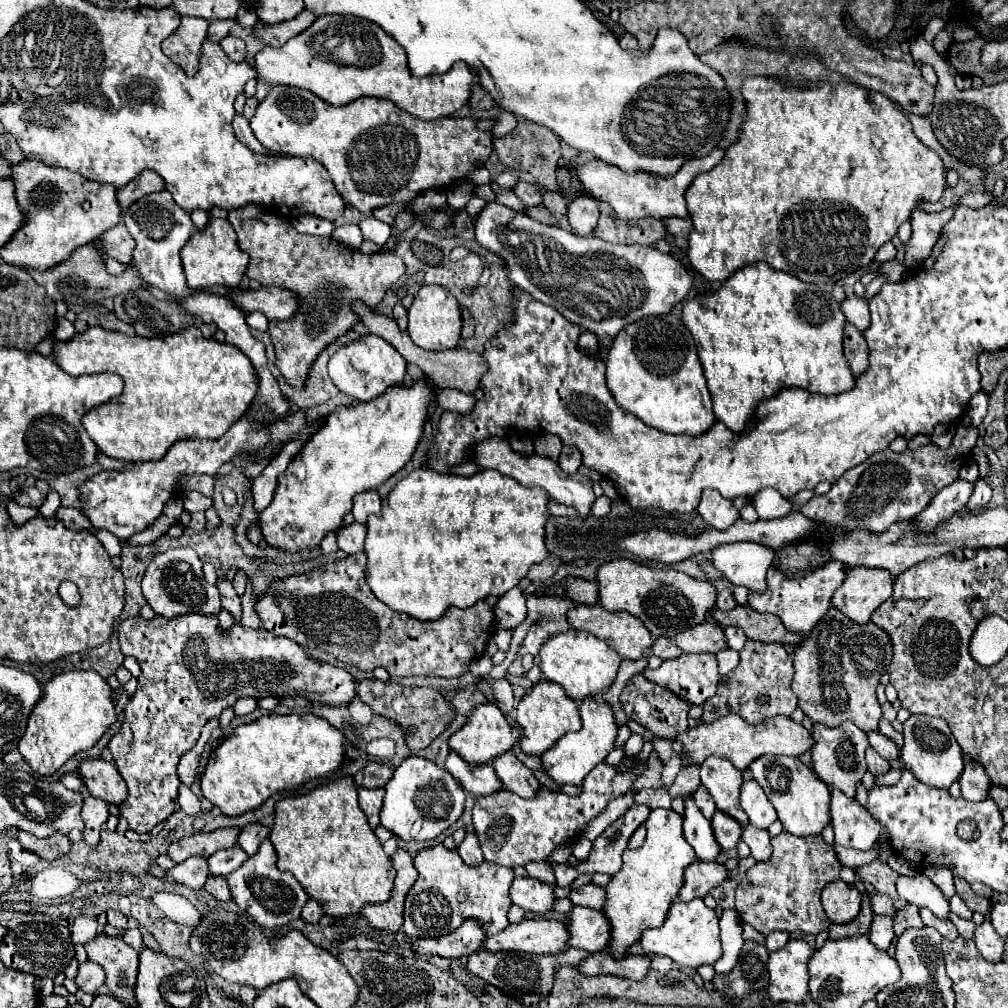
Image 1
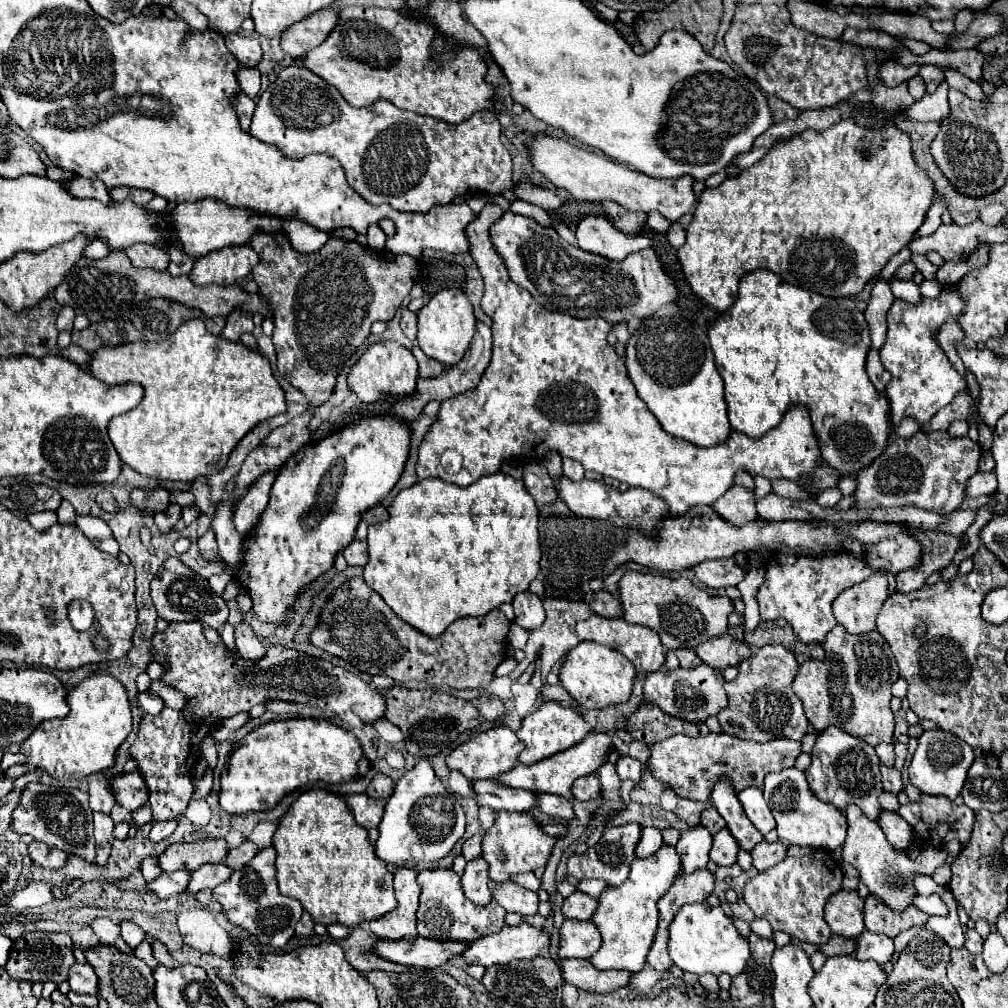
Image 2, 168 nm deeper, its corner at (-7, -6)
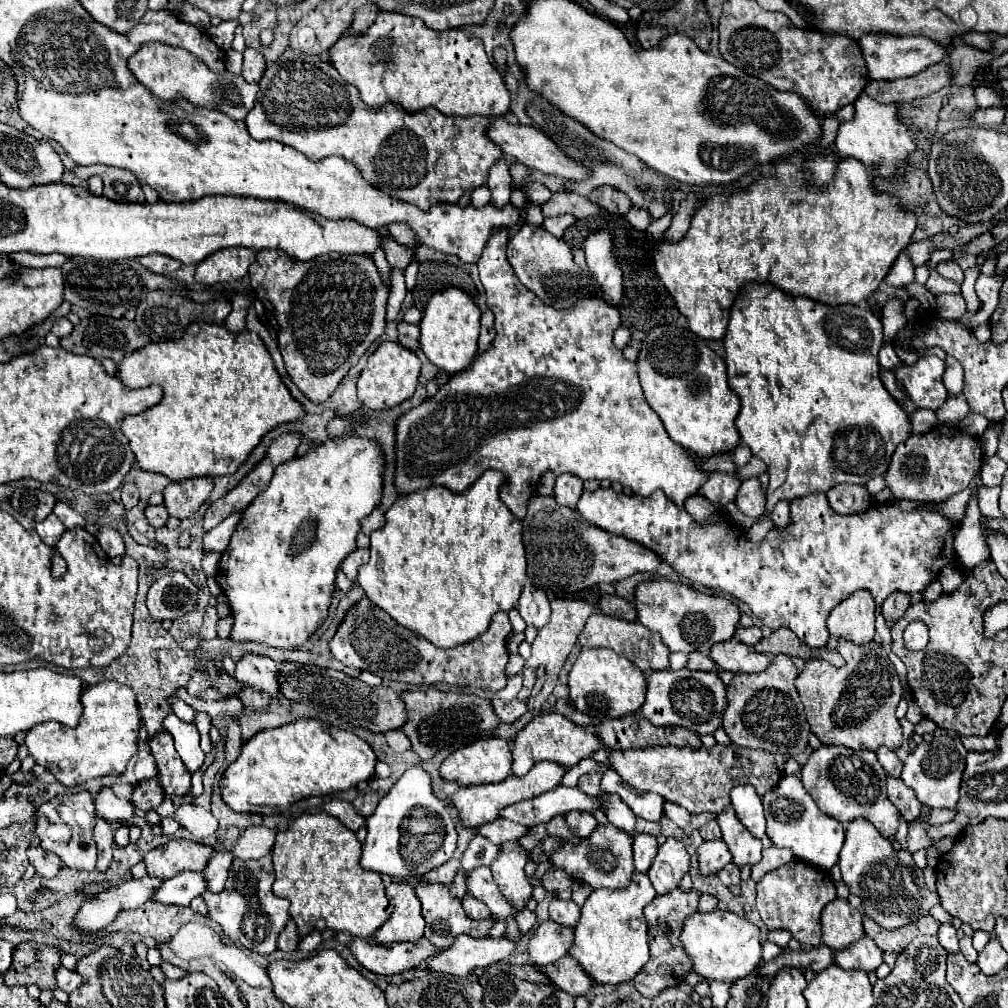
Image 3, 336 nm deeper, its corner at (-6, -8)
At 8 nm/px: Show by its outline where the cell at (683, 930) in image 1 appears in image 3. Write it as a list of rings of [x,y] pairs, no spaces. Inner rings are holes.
[[[726,910],[694,912],[692,916],[688,916],[684,920],[680,942],[692,962],[692,970],[708,982],[720,980],[720,982],[734,984],[742,976],[750,974],[762,962],[758,928],[750,924],[746,918]]]

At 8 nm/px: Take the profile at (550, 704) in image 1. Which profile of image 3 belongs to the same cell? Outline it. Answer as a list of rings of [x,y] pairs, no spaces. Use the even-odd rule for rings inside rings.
[[[552,712],[552,714],[542,714],[538,718],[534,718],[532,722],[528,722],[514,738],[512,742],[512,774],[514,776],[524,776],[536,762],[542,760],[550,760],[550,762],[558,762],[564,768],[570,768],[574,764],[578,764],[582,758],[592,756],[598,750],[600,738],[596,736],[596,732],[588,732],[586,728],[576,726],[574,722],[566,720],[564,716]]]

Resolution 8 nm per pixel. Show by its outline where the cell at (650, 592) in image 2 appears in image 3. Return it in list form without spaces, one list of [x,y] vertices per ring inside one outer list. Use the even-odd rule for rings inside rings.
[[[670,580],[640,582],[634,590],[634,606],[638,612],[636,620],[642,626],[646,626],[650,632],[658,632],[670,652],[684,652],[684,654],[690,652],[708,654],[716,642],[732,638],[740,620],[740,610],[734,602],[722,596],[710,596],[698,592],[692,586]]]

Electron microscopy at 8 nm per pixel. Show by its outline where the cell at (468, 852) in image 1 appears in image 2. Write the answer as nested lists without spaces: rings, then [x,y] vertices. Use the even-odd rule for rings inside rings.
[[[475,858],[467,862],[465,874],[461,878],[463,892],[465,896],[475,902],[477,906],[487,906],[491,902],[491,892],[489,892],[489,874],[487,874],[487,862],[483,858]]]

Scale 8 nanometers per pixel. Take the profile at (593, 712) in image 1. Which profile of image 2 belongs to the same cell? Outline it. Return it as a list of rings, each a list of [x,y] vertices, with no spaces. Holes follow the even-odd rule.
[[[591,732],[583,742],[579,742],[579,746],[573,746],[571,750],[563,750],[563,754],[555,754],[555,758],[547,758],[543,762],[537,762],[535,766],[525,766],[525,764],[517,764],[511,772],[501,774],[495,782],[501,786],[509,786],[509,788],[523,788],[523,790],[531,790],[531,792],[543,792],[543,794],[557,794],[557,796],[565,796],[568,800],[573,799],[571,786],[577,778],[593,774],[599,770],[599,766],[605,762],[607,754],[611,750],[611,738],[607,734],[597,734]]]

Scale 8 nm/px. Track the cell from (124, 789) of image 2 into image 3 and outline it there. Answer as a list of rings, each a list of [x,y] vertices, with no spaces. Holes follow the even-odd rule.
[[[148,778],[148,780],[138,782],[132,796],[130,796],[130,802],[134,808],[138,808],[142,812],[158,808],[162,804],[162,788],[156,782],[156,778]]]

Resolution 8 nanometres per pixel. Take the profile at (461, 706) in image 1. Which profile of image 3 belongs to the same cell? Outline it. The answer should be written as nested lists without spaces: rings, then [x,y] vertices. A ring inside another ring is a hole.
[[[492,700],[492,708],[496,712],[496,716],[500,718],[500,722],[514,722],[518,720],[528,708],[524,702],[520,700],[512,700],[512,702],[504,702],[504,700]]]

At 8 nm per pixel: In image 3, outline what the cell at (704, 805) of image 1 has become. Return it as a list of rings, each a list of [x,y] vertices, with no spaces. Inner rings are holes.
[[[710,820],[708,824],[704,824],[704,826],[700,828],[700,834],[702,834],[702,838],[704,838],[704,840],[714,840],[714,838],[720,838],[720,828],[718,828],[716,820]]]

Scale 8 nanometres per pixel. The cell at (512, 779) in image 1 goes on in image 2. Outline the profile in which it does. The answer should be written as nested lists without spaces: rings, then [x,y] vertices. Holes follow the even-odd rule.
[[[537,794],[537,808],[545,812],[547,816],[555,816],[559,820],[573,820],[573,804],[563,798],[563,796],[553,796],[553,794]]]

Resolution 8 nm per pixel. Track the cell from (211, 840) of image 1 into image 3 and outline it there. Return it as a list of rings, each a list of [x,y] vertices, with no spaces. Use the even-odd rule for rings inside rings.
[[[172,838],[166,844],[148,852],[144,856],[144,862],[146,862],[148,876],[170,878],[186,870],[202,872],[208,866],[212,854],[214,854],[212,846],[204,846],[192,840]]]

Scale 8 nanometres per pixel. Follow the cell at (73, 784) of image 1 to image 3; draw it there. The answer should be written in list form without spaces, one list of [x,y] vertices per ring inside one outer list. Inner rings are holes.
[[[102,788],[94,796],[94,806],[96,814],[108,822],[128,822],[134,814],[134,806],[128,800],[118,798],[110,788]]]

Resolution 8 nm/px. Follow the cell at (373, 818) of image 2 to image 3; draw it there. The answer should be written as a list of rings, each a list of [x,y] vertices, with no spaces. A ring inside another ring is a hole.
[[[330,800],[328,804],[324,804],[324,810],[328,814],[336,816],[346,828],[350,828],[354,832],[366,824],[366,816],[358,814],[356,808],[352,806],[352,802],[348,802],[348,800]]]

